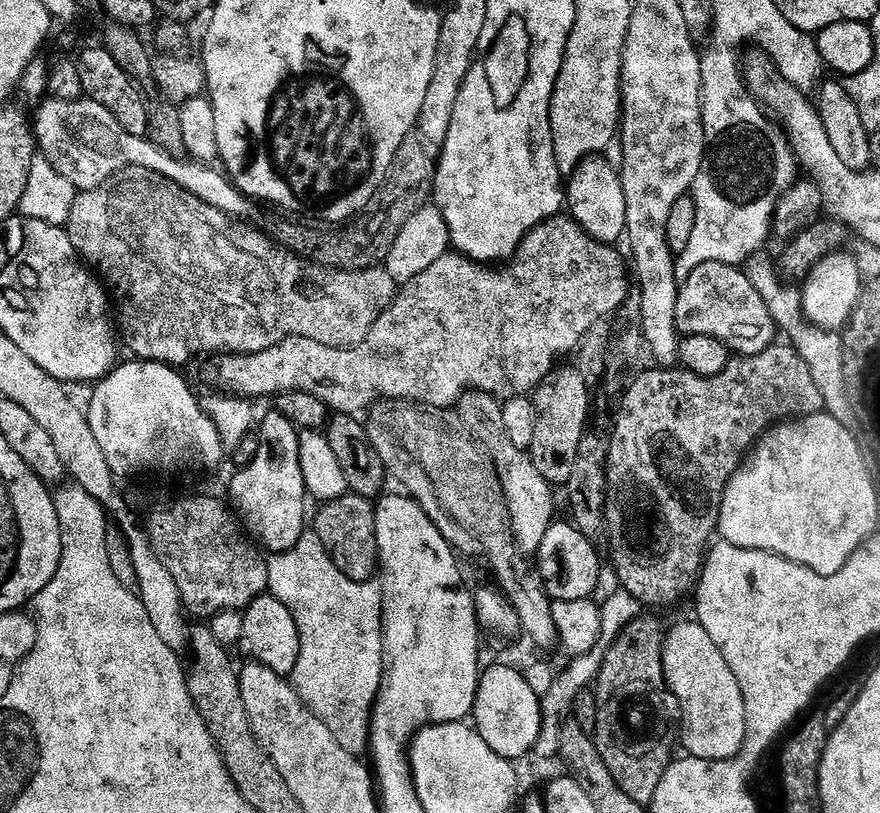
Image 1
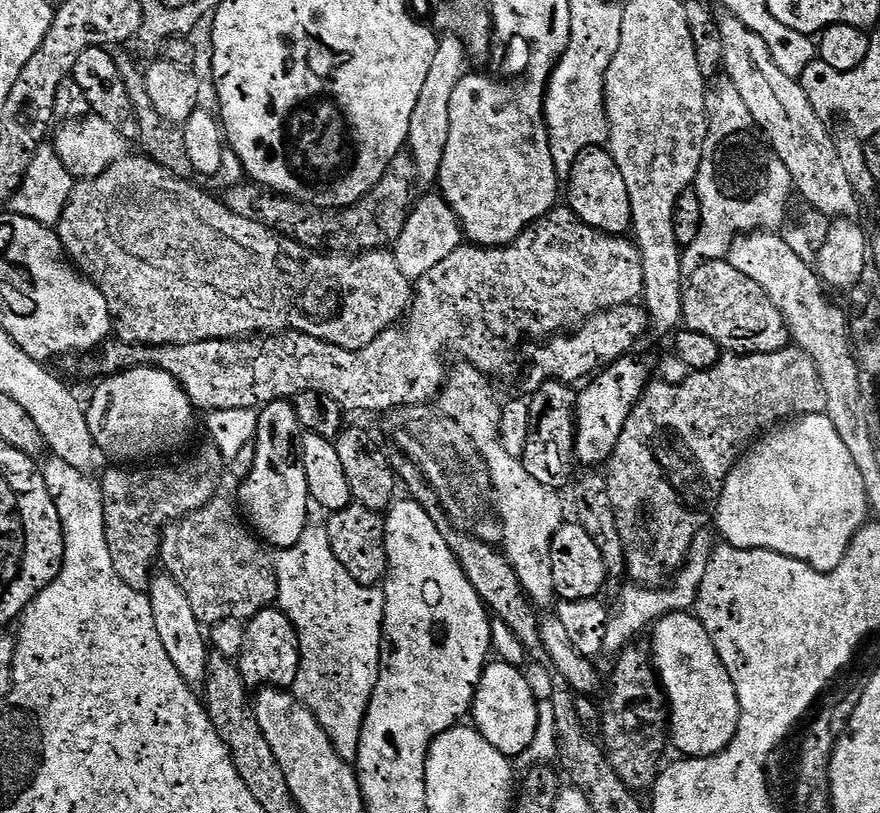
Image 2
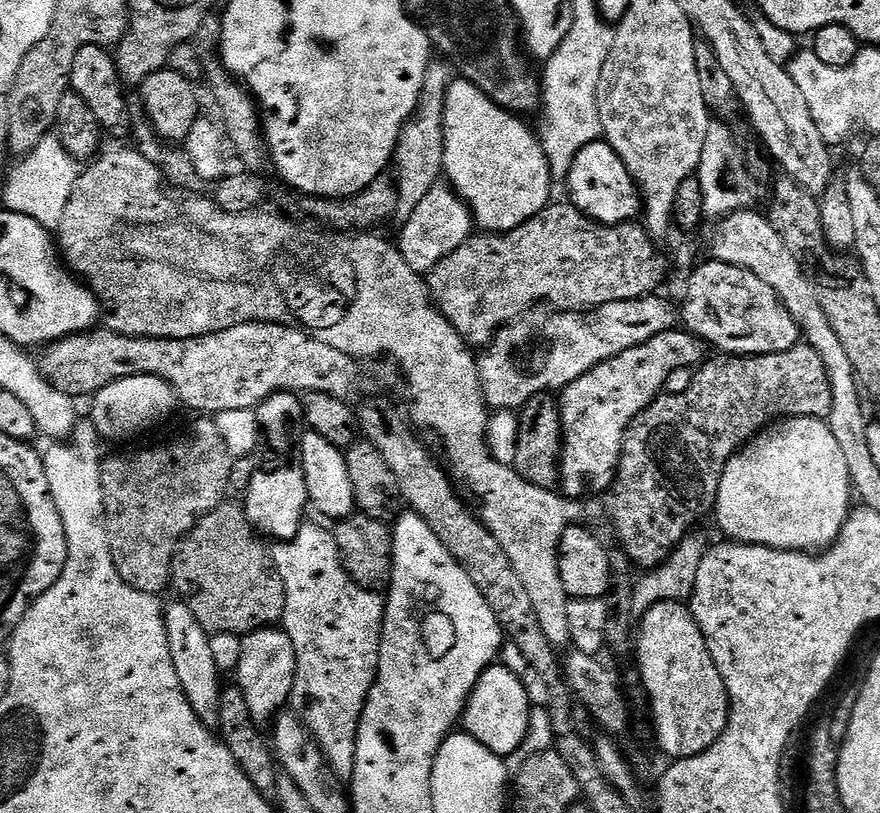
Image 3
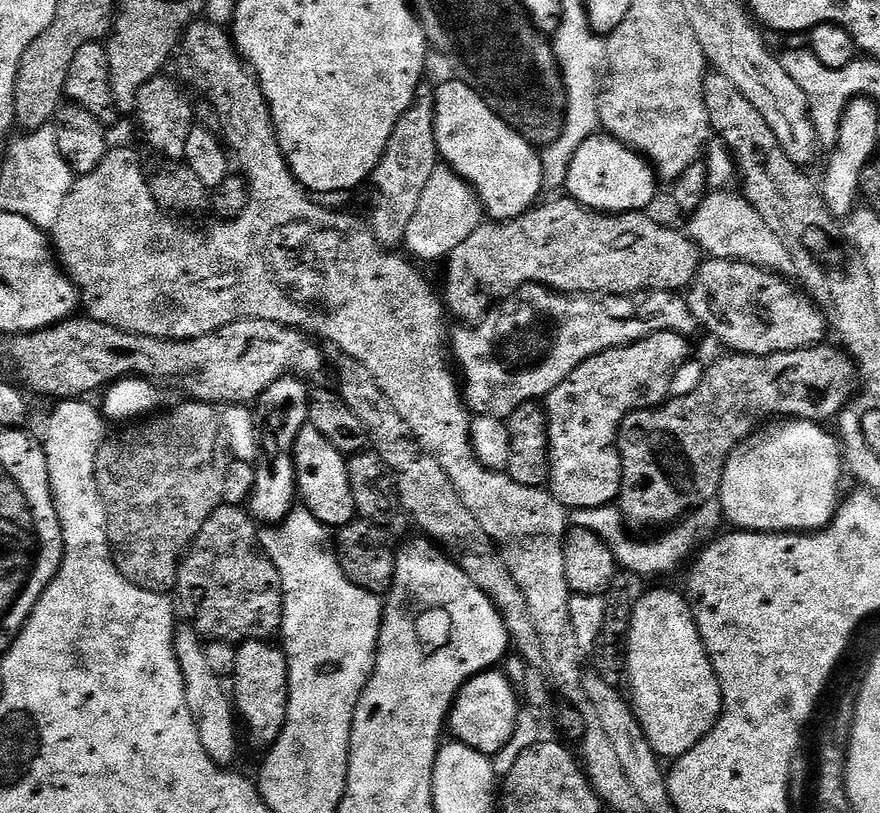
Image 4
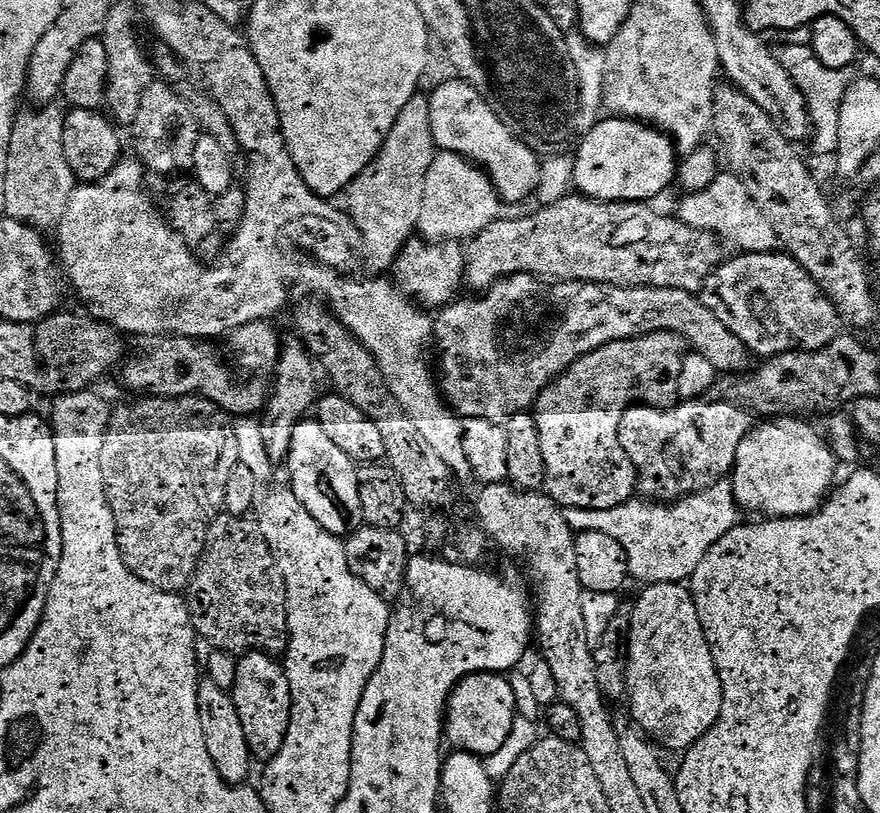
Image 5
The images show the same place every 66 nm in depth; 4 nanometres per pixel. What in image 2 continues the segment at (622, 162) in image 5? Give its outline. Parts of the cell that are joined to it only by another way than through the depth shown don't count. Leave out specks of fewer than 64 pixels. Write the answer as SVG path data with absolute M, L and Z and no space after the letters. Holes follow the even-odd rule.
M607 147L588 148L582 154L578 154L568 175L566 187L568 187L567 207L595 232L605 232L607 236L624 236L631 229L630 193L626 191L622 170L618 170Z

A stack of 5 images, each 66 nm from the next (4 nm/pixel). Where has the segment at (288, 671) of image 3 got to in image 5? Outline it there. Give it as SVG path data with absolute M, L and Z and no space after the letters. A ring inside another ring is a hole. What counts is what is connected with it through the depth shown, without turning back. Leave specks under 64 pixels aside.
M249 652L241 655L236 661L236 677L230 695L234 702L234 710L238 714L238 722L242 726L242 734L246 736L249 752L260 762L274 759L278 750L282 750L282 742L286 742L286 730L290 726L290 714L292 713L290 682L283 667L266 652Z

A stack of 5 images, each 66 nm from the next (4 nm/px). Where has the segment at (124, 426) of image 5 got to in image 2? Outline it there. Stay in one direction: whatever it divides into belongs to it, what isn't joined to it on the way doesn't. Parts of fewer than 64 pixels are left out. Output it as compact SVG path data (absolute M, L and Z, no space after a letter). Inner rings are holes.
M205 442L189 460L184 460L181 464L164 464L161 468L148 467L152 466L112 466L104 480L99 481L100 491L104 493L106 542L110 546L114 570L118 570L118 578L122 578L126 586L143 593L147 593L151 586L154 575L152 567L155 564L157 567L160 560L160 538L164 529L217 499L220 475L226 472L226 456L218 450L216 444Z

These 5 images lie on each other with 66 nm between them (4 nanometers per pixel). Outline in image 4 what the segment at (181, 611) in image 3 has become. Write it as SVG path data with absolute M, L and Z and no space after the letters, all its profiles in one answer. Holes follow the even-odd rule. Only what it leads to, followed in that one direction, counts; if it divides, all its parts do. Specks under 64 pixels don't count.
M180 626L176 630L174 646L178 666L182 670L182 678L186 686L186 706L190 706L190 714L194 714L194 722L198 726L198 738L202 738L202 746L206 746L206 754L214 763L221 766L232 766L236 755L240 752L240 740L236 737L238 713L234 707L233 697L224 689L225 681L214 674L209 665L205 641L196 629L191 626Z

